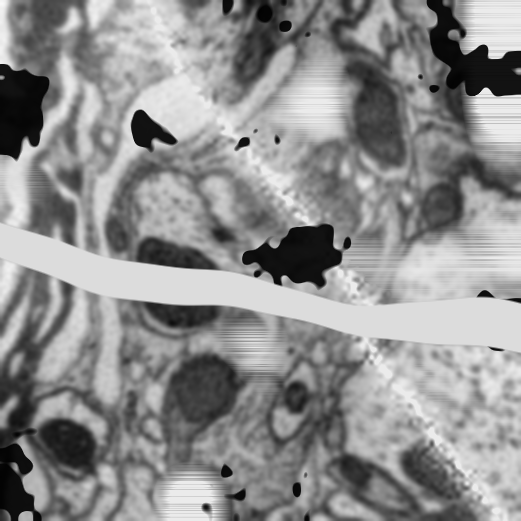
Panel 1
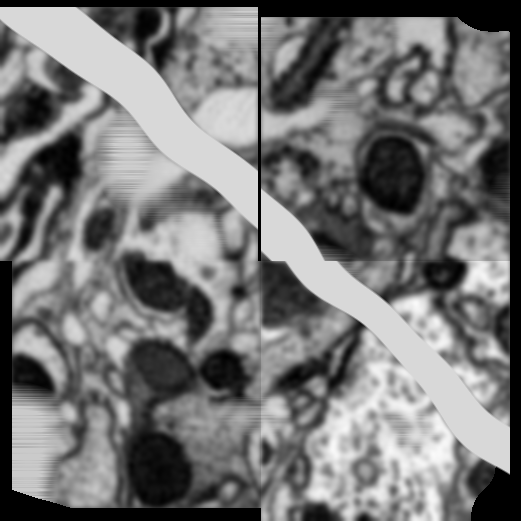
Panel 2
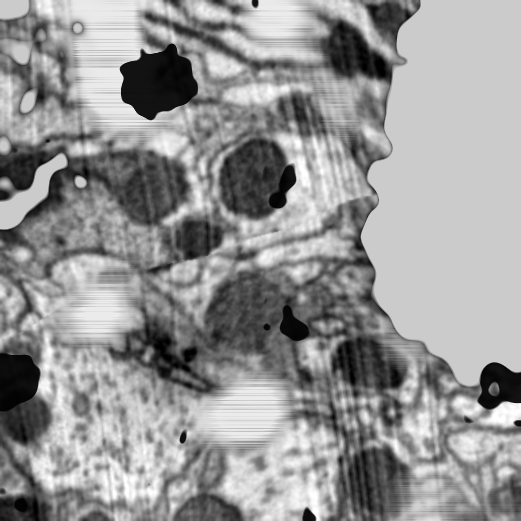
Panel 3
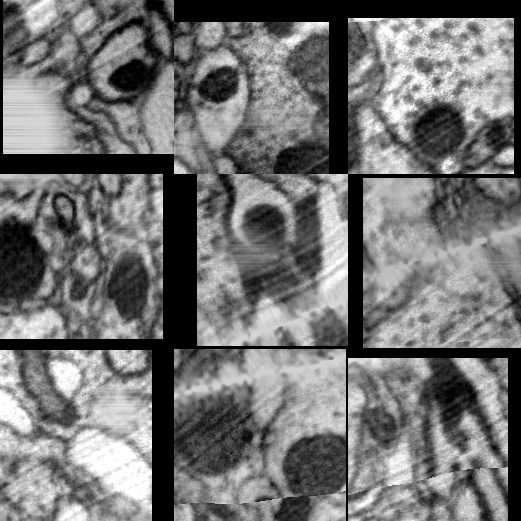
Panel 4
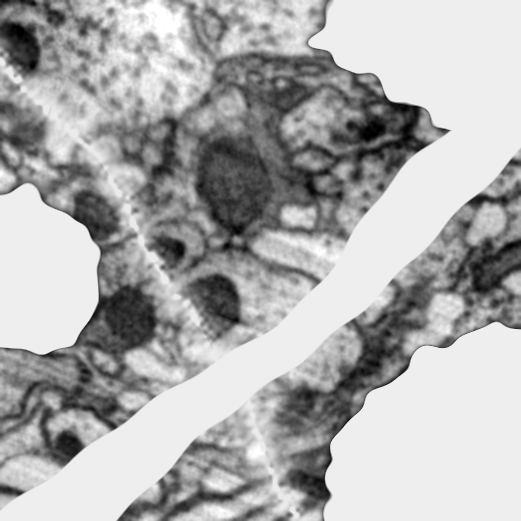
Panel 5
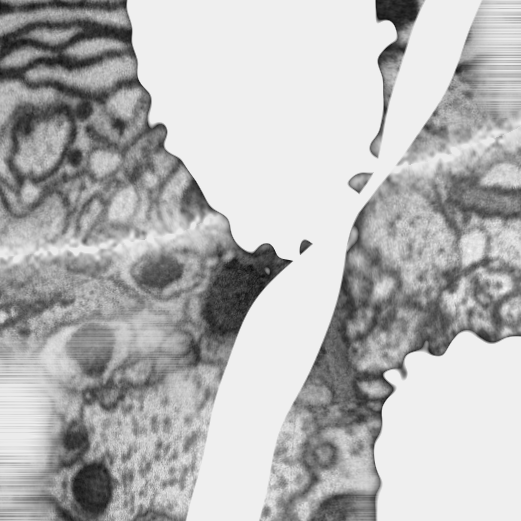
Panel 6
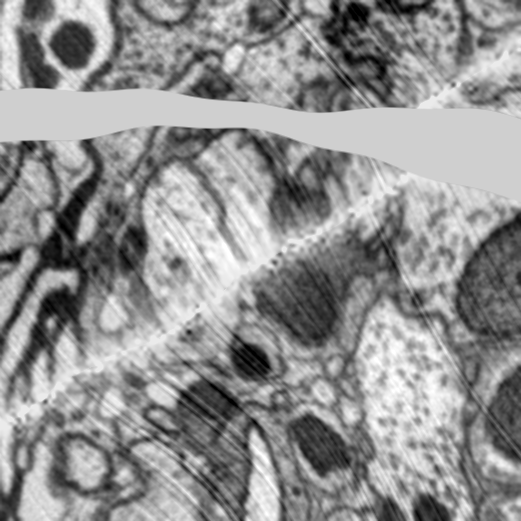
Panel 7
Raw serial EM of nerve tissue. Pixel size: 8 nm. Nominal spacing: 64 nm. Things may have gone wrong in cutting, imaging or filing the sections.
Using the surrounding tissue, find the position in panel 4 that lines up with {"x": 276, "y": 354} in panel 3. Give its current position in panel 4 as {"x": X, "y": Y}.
{"x": 502, "y": 213}

